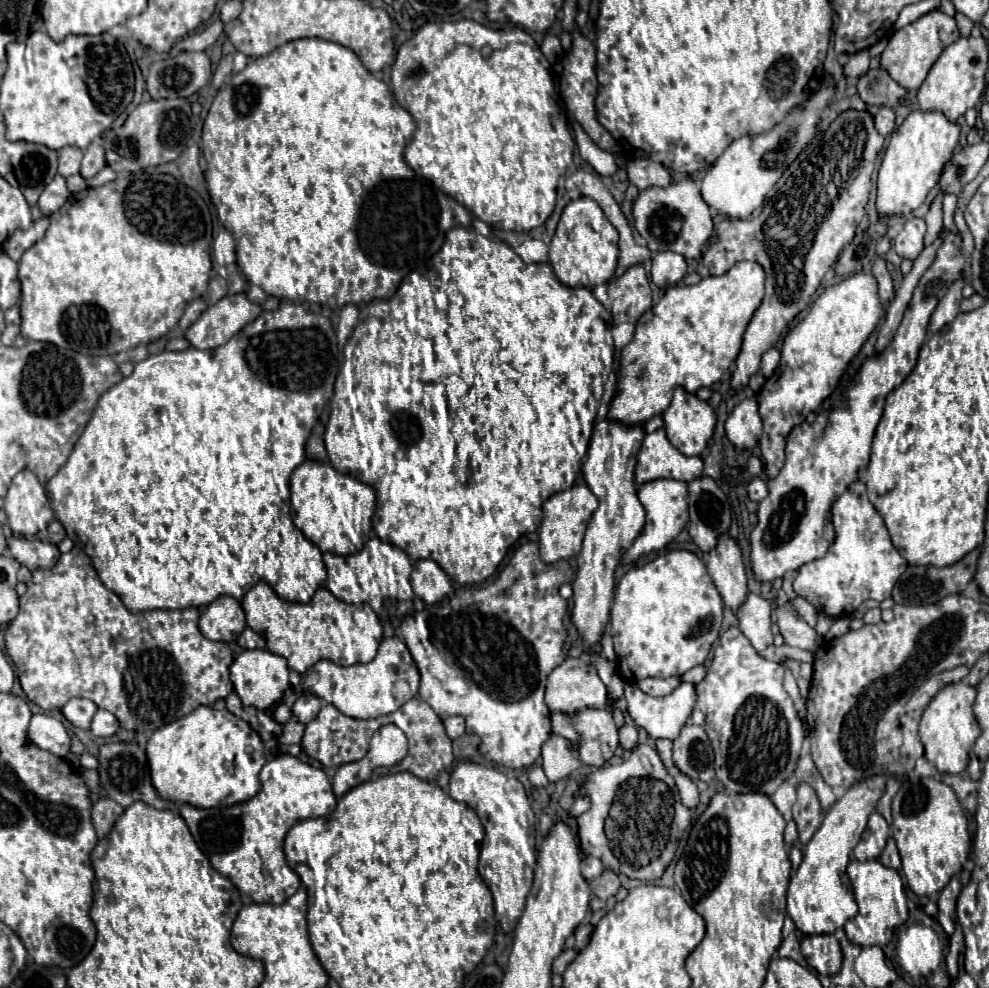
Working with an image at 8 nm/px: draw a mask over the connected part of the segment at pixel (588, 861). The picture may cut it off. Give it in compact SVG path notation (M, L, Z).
M591 855L583 857L583 863L581 863L581 873L583 873L583 877L585 877L587 881L597 879L597 877L603 873L603 869L605 869L605 867L603 867L601 859L591 857Z

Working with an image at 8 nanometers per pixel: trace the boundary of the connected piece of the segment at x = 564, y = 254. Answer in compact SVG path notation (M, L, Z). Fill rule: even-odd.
M581 197L563 209L557 231L549 245L549 263L563 285L593 289L599 283L607 283L615 275L619 257L617 243L619 233L609 223L601 207L593 199Z

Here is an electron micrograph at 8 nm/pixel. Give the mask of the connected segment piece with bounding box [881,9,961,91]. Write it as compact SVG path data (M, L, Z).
M931 11L923 17L919 17L917 21L905 25L903 29L895 31L893 37L889 39L885 51L881 53L881 67L889 71L889 75L903 87L917 91L921 87L921 83L925 81L929 69L933 67L933 63L939 59L939 55L943 53L945 47L953 45L957 39L961 37L955 19L945 15L943 11Z

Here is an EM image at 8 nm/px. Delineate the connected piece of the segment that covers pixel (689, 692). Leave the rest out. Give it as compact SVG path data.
M627 683L625 699L627 699L627 711L629 711L629 715L637 727L643 727L653 739L659 739L659 737L675 739L679 735L681 727L687 723L691 711L693 711L695 687L693 687L693 683L681 683L671 695L651 697L651 695L643 693L635 683Z

